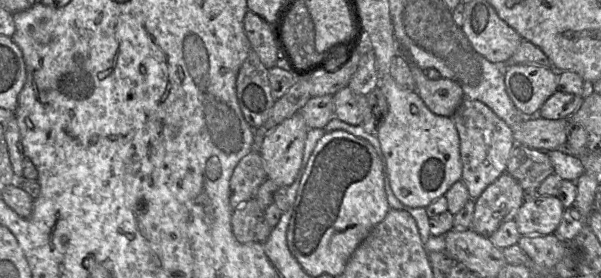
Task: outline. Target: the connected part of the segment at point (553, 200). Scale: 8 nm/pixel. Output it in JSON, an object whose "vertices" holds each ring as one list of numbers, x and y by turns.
{"vertices":[[537,195,520,206,514,220,521,236,552,234,559,226,564,210,558,197]]}

